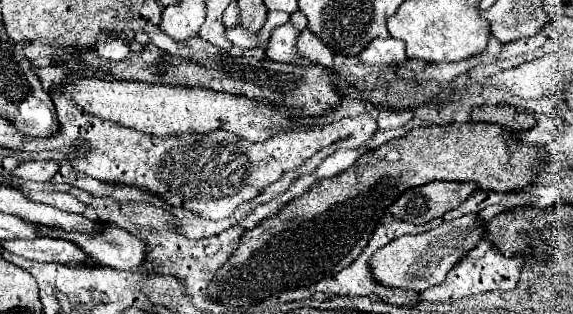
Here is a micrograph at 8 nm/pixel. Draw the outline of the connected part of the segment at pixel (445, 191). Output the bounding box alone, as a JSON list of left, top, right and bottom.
[390,181,478,225]

